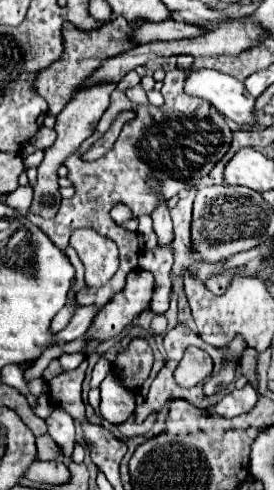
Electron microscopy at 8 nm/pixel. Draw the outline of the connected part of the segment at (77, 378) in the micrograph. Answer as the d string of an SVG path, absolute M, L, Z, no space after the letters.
M84 361L78 369L64 371L58 377L54 377L52 381L48 381L50 401L80 421L84 421L84 403L82 403L80 391L82 391L86 367L88 367L88 361Z

